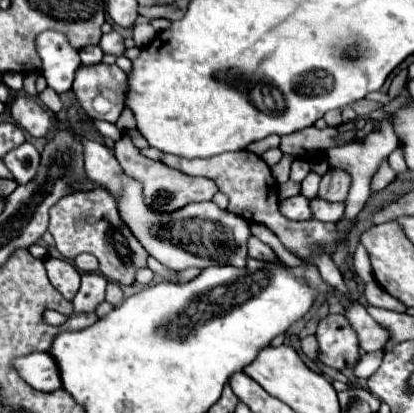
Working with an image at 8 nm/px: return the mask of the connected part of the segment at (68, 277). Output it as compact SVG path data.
M47 257L45 259L45 269L49 275L51 285L69 301L77 295L79 289L79 271L73 263L57 259L57 257Z

